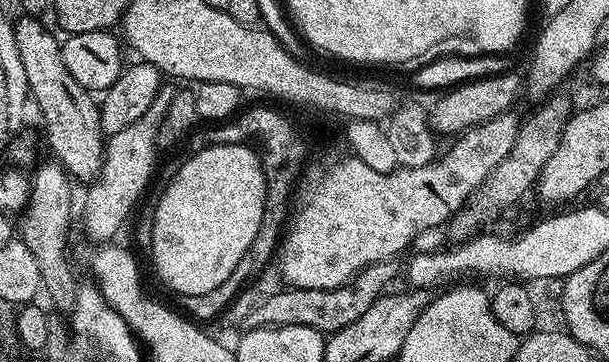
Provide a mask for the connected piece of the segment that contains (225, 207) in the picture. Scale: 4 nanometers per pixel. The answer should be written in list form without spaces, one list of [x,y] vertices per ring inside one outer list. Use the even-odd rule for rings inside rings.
[[[216,144],[206,148],[202,152],[196,152],[189,157],[183,158],[180,171],[174,177],[164,183],[162,196],[154,207],[154,224],[150,227],[150,255],[154,258],[154,271],[178,294],[178,297],[199,295],[200,293],[212,293],[216,285],[224,285],[228,277],[240,265],[240,261],[254,243],[257,231],[260,229],[261,218],[266,212],[266,174],[262,171],[262,163],[258,159],[258,152],[243,144]]]

